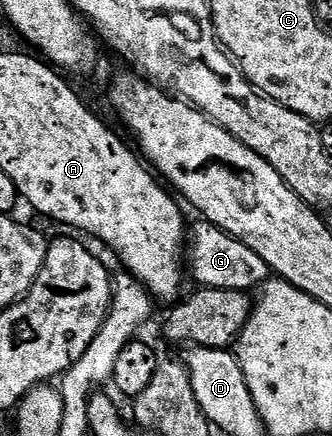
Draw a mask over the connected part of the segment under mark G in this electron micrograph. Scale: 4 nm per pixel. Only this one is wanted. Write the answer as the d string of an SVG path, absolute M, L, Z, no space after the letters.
M198 222L198 225L193 225L192 231L188 236L188 272L195 276L196 279L199 280L199 285L202 288L219 288L220 290L236 290L237 292L249 293L251 291L250 288L257 289L259 286L266 283L267 280L271 279L272 273L270 268L264 262L264 258L260 258L260 254L256 254L256 250L248 250L248 246L244 246L244 242L240 242L236 238L232 238L229 236L227 232L224 230L220 230L214 224L208 224L205 222Z

